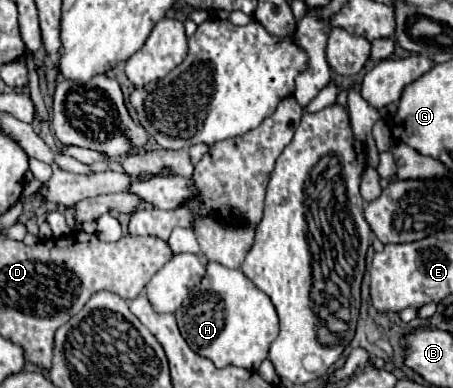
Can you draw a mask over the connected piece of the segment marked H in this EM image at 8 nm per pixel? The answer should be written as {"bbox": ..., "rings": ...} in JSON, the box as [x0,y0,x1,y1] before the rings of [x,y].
{"bbox":[175,262,279,370],"rings":[[[207,262],[205,278],[193,288],[189,300],[175,312],[179,330],[195,354],[209,358],[217,368],[239,366],[257,370],[279,334],[279,320],[271,298],[257,290],[241,272]]]}

